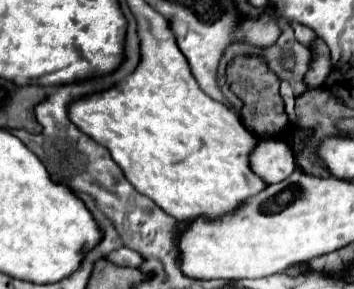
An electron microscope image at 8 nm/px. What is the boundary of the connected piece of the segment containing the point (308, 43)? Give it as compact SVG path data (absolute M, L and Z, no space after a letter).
M290 23L290 25L294 27L296 39L298 39L304 47L308 47L308 49L312 51L312 45L314 45L314 41L318 39L318 35L316 35L310 27L304 27L304 25L298 25L298 23Z

